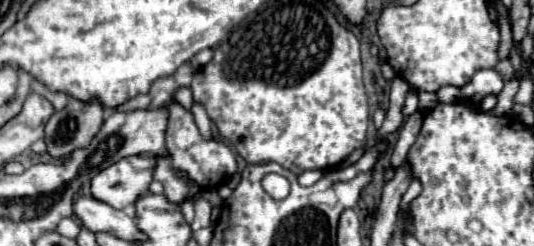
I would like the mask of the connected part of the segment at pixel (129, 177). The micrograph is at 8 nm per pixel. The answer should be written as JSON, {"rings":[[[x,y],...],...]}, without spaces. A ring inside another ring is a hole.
{"rings":[[[154,155],[124,157],[92,179],[92,195],[114,209],[128,209],[138,197],[148,193],[154,181],[154,169]]]}

